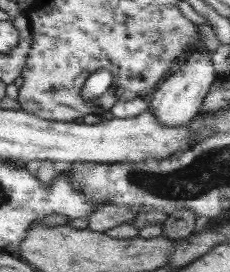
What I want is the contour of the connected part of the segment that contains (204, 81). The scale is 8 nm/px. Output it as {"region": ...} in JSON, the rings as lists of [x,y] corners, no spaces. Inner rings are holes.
{"region":[[[198,49],[192,55],[186,55],[186,63],[180,65],[178,69],[171,70],[166,79],[148,98],[149,109],[154,113],[156,121],[166,127],[182,127],[192,123],[194,117],[198,115],[202,107],[202,99],[208,93],[208,87],[214,81],[214,65],[210,65],[210,56],[208,49]]]}

